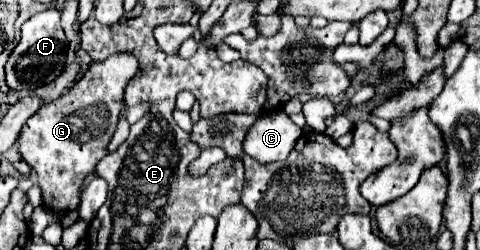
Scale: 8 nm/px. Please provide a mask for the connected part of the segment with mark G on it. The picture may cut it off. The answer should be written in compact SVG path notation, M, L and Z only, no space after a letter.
M116 54L102 64L92 64L90 70L70 88L68 94L44 104L22 128L18 150L24 162L36 172L42 190L42 206L54 214L64 214L76 208L78 190L84 178L108 154L108 142L116 130L124 108L124 86L138 70L138 60L132 54Z

